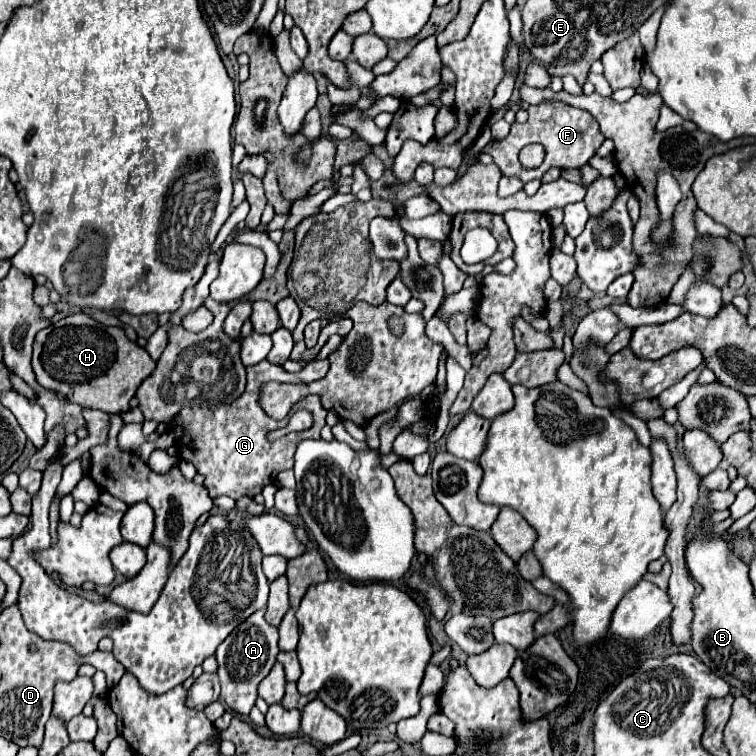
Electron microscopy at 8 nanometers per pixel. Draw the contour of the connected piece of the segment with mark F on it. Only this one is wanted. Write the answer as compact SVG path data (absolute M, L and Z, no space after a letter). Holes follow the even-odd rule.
M551 101L551 103L539 103L529 107L529 119L525 123L513 123L511 133L503 141L489 141L481 153L489 153L493 157L493 163L501 169L505 177L519 177L523 183L531 179L541 179L543 173L551 167L559 169L579 169L583 167L595 151L603 143L603 135L599 133L597 121L583 109L575 109L567 103ZM529 141L539 141L545 147L545 161L537 169L525 169L519 163L519 151L529 145Z

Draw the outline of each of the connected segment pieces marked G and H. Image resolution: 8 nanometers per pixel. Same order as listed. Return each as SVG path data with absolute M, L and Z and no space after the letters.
M315 359L315 361L307 363L299 373L287 373L281 365L261 361L253 367L247 367L247 387L245 387L243 395L239 399L235 399L235 403L215 407L215 409L193 407L193 405L187 405L181 409L181 413L171 423L173 427L177 427L177 425L185 427L187 435L191 437L189 443L185 441L185 447L181 449L181 457L185 461L191 461L195 465L195 469L201 475L205 475L205 479L209 481L208 493L213 499L219 495L227 495L227 497L237 501L239 497L245 497L245 495L247 497L259 495L265 485L275 483L275 477L281 471L287 471L293 467L293 453L295 453L297 443L303 437L305 439L319 439L319 431L325 427L327 411L323 409L319 397L303 397L303 399L299 399L299 403L295 403L291 415L297 409L309 409L315 417L315 425L309 431L289 433L281 439L267 441L267 433L273 429L285 427L289 423L289 417L285 417L283 421L269 419L257 403L259 387L267 381L295 381L295 383L317 381L317 379L323 379L327 375L327 371L329 371L327 359Z
M73 313L61 321L51 323L47 329L39 331L33 345L33 371L41 387L57 391L65 395L71 403L79 403L81 407L99 409L109 415L129 411L129 401L133 399L137 387L143 383L145 377L151 375L155 369L155 361L147 355L143 347L129 341L121 327L107 327L91 319L87 313Z

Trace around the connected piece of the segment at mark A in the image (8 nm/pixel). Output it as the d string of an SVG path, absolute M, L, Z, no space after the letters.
M265 609L255 611L247 617L231 635L217 647L217 661L219 661L219 679L221 679L221 699L233 709L237 715L247 717L251 707L257 699L257 685L259 681L271 671L275 657L279 653L279 635L277 629L265 621Z

